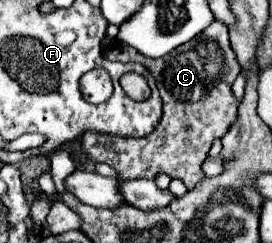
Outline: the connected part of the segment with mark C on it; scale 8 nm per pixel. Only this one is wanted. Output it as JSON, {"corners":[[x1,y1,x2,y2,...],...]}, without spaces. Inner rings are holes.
{"corners":[[213,21,197,39,185,43,185,47,177,47,177,51,171,51,161,59,149,59,129,45,117,45,105,51,103,57,111,61,143,63,157,81,163,99,163,117,153,135,139,139,85,133,80,139,83,153,95,163,111,165,121,181,137,177,155,179,159,173,165,173,171,179,181,179,187,189,193,189,205,177,201,167,213,141,221,139,237,119,239,101,231,93,231,85,237,79,241,65,231,51,227,25],[201,57,215,57,215,69,211,71]]}

